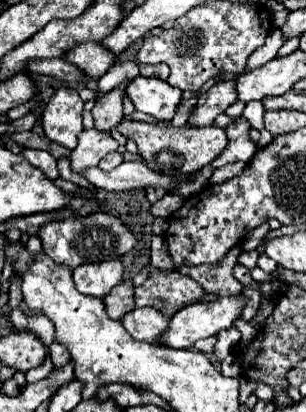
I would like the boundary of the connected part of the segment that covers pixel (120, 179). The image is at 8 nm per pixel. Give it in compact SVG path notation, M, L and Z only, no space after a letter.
M122 162L112 172L102 172L100 168L88 168L80 172L92 186L100 190L142 190L146 186L162 186L170 190L178 178L156 174L154 170L148 170L144 162Z

